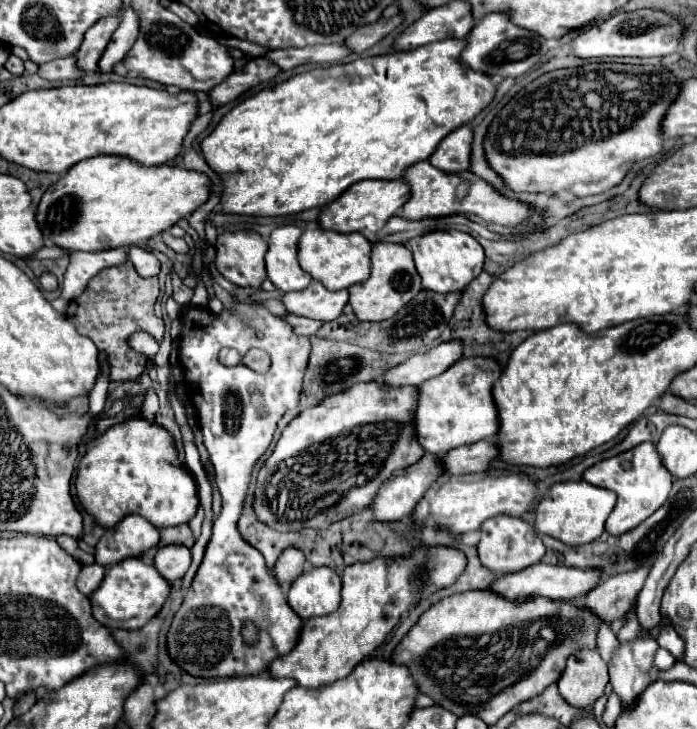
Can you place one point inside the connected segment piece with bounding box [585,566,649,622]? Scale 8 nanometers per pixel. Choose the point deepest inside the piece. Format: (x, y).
(613, 597)

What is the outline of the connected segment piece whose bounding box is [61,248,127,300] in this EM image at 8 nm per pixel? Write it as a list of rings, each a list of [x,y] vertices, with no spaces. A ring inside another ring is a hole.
[[[123,248],[99,250],[99,252],[73,252],[71,264],[63,278],[61,298],[65,300],[77,298],[99,270],[121,264],[125,260],[127,260],[127,254]]]

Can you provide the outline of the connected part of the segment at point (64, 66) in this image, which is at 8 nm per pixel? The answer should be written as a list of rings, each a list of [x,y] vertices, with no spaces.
[[[57,58],[43,66],[39,66],[39,76],[49,82],[63,82],[63,80],[79,80],[85,76],[83,70],[77,66],[77,58]]]

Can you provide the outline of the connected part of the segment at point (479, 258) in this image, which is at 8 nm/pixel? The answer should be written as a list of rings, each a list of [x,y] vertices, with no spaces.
[[[449,230],[449,232],[429,232],[417,236],[407,242],[409,250],[413,252],[417,272],[423,280],[423,288],[447,294],[447,292],[463,292],[467,282],[475,280],[483,270],[483,248],[481,244],[467,232]]]

